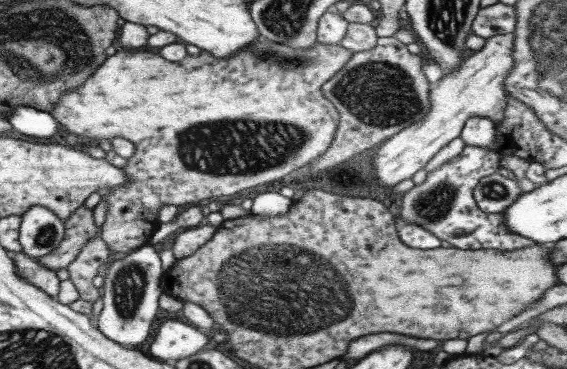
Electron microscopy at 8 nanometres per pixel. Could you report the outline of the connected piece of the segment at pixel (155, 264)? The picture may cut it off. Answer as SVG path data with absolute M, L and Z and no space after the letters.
M149 243L141 245L123 258L109 263L105 272L100 294L103 309L97 316L97 330L127 349L145 348L150 340L151 323L159 309L158 298L163 292L161 276L164 270L158 253Z

